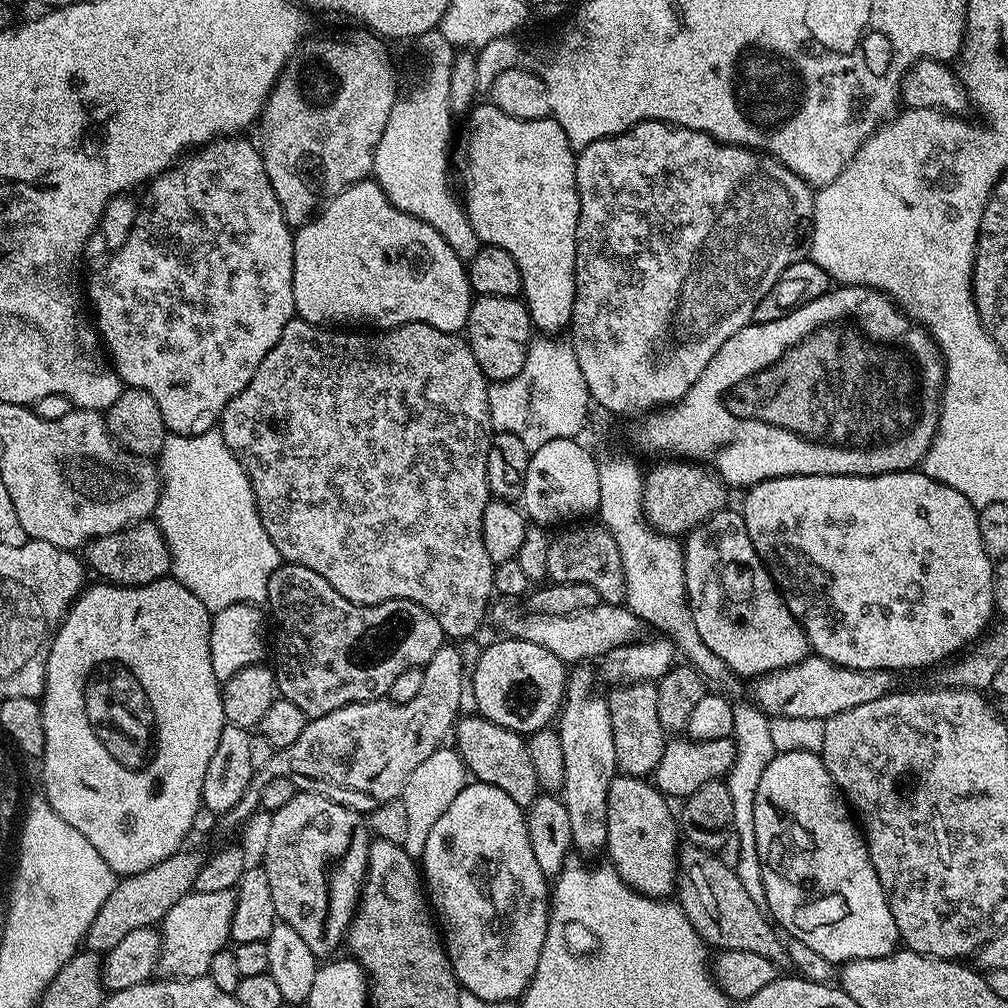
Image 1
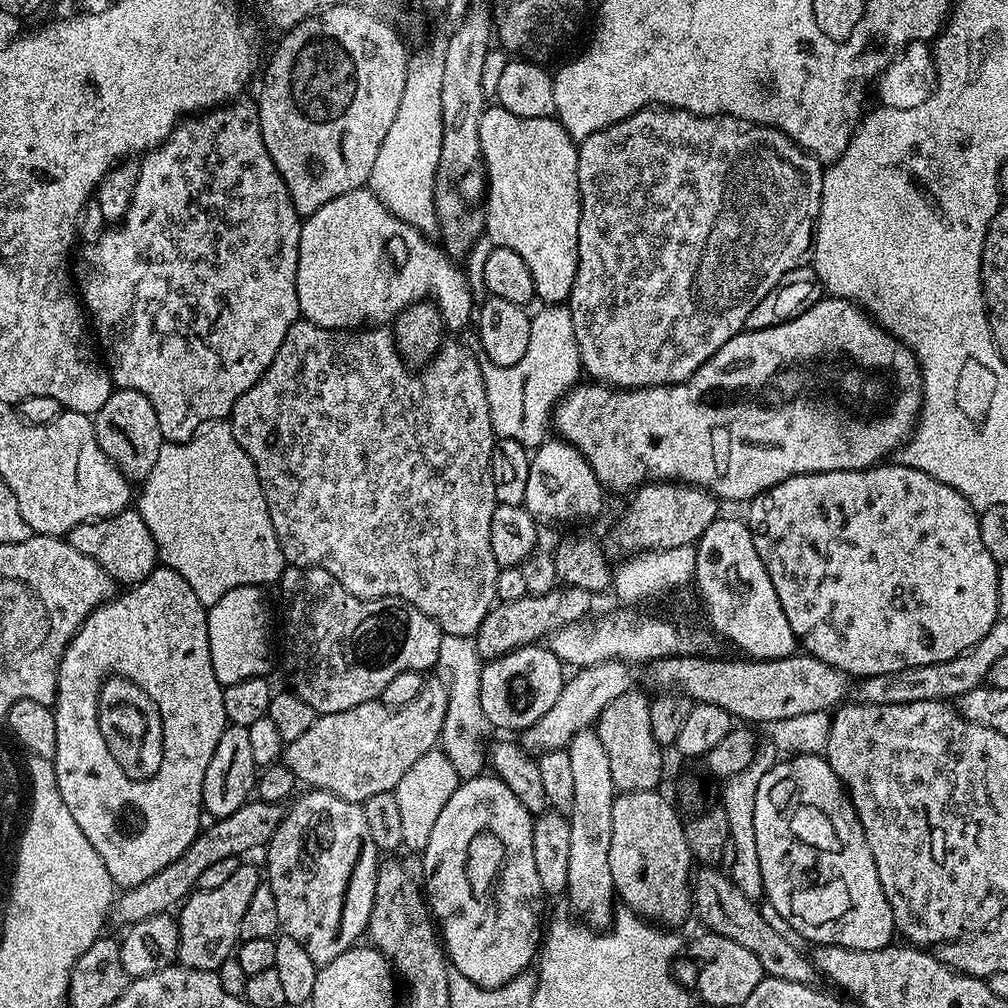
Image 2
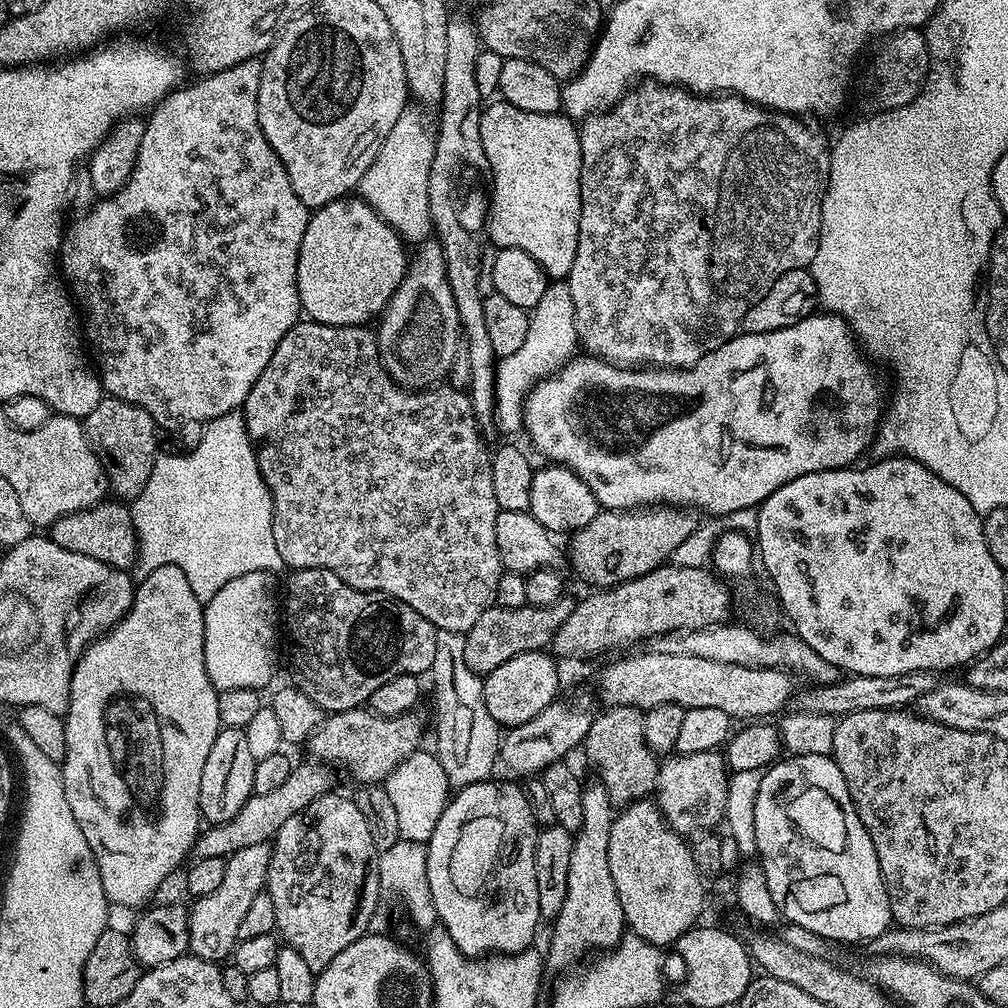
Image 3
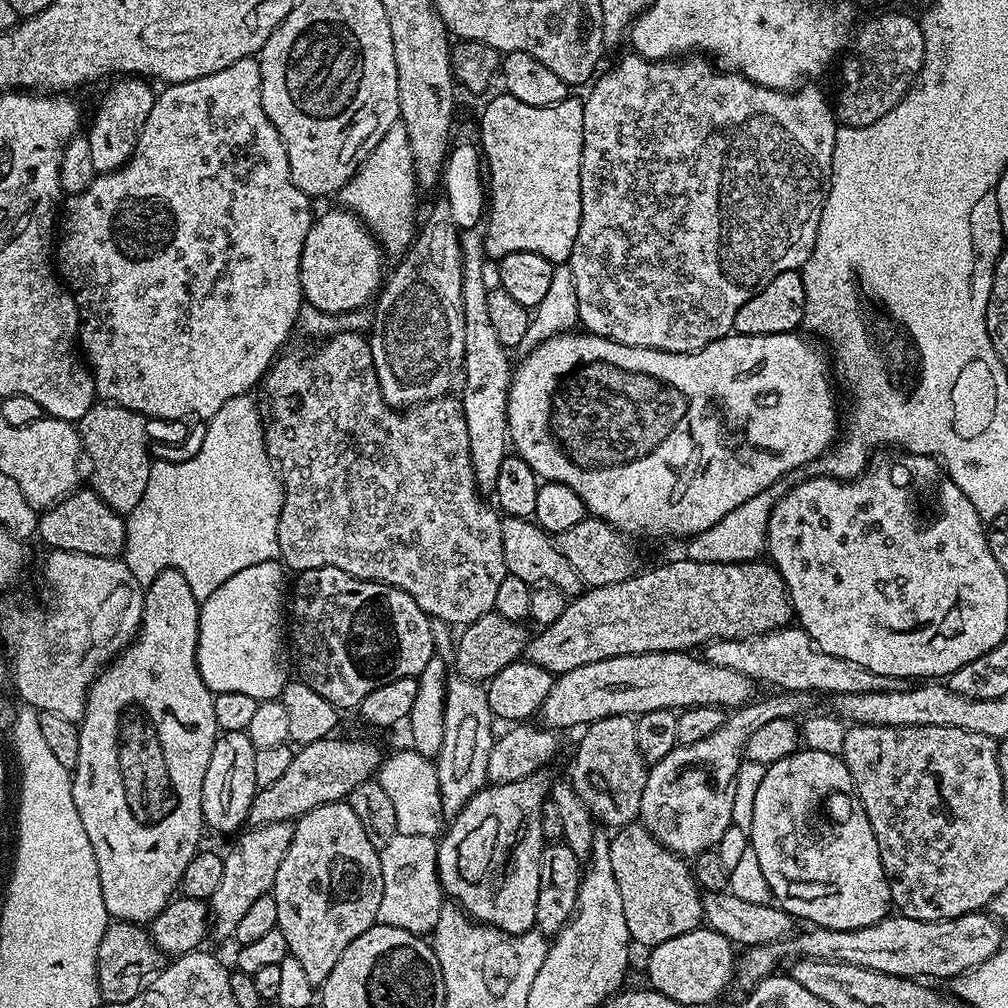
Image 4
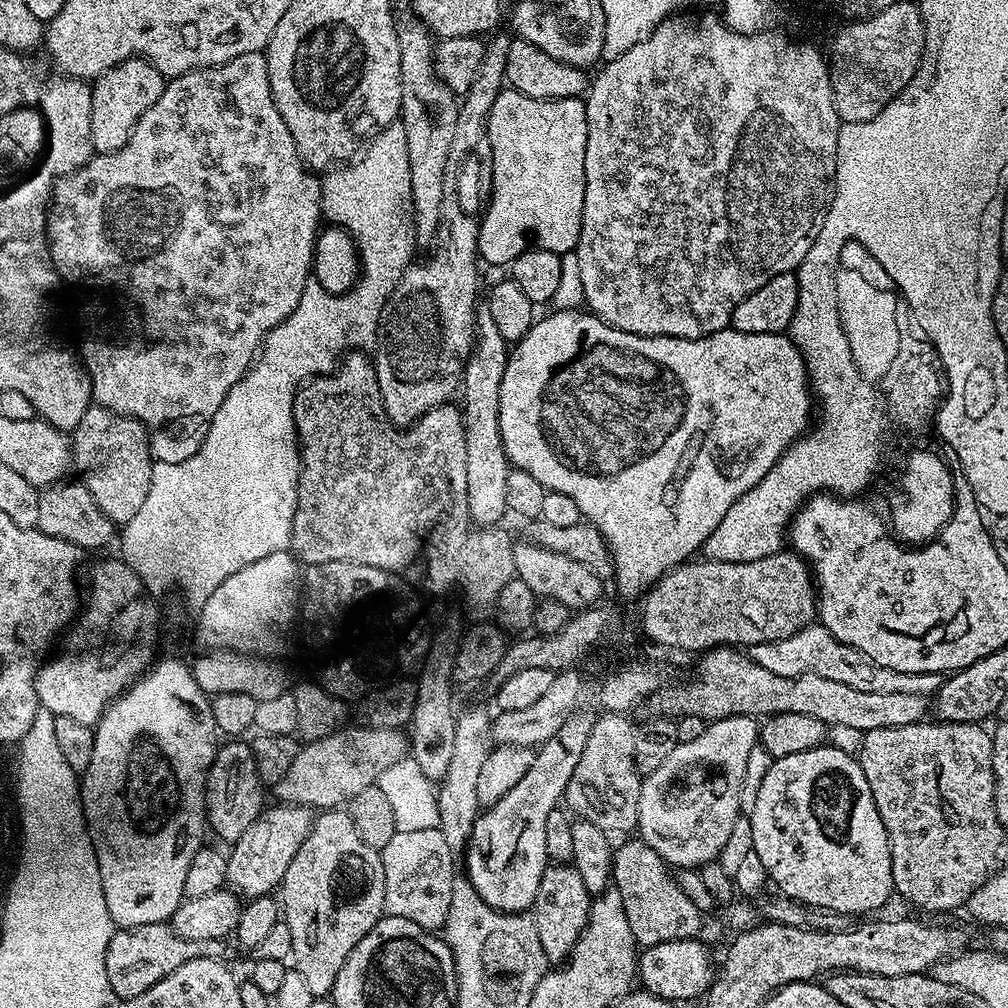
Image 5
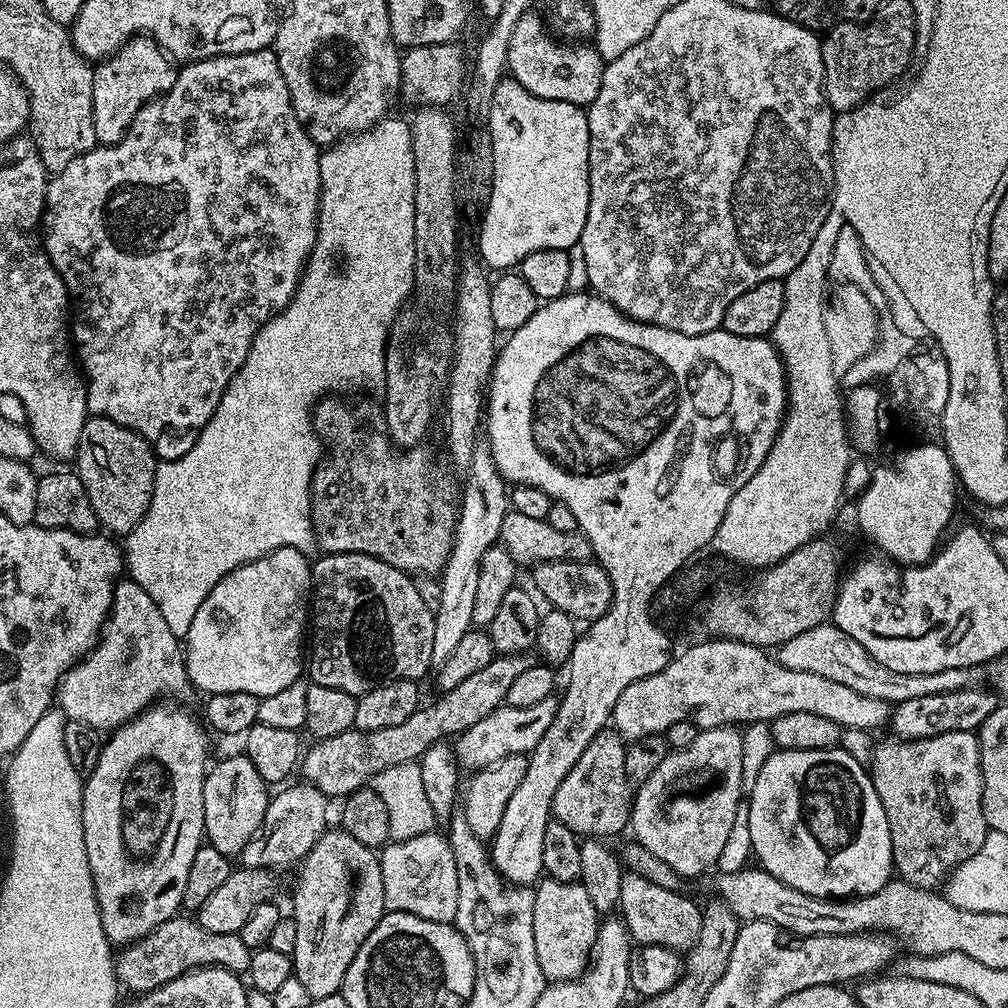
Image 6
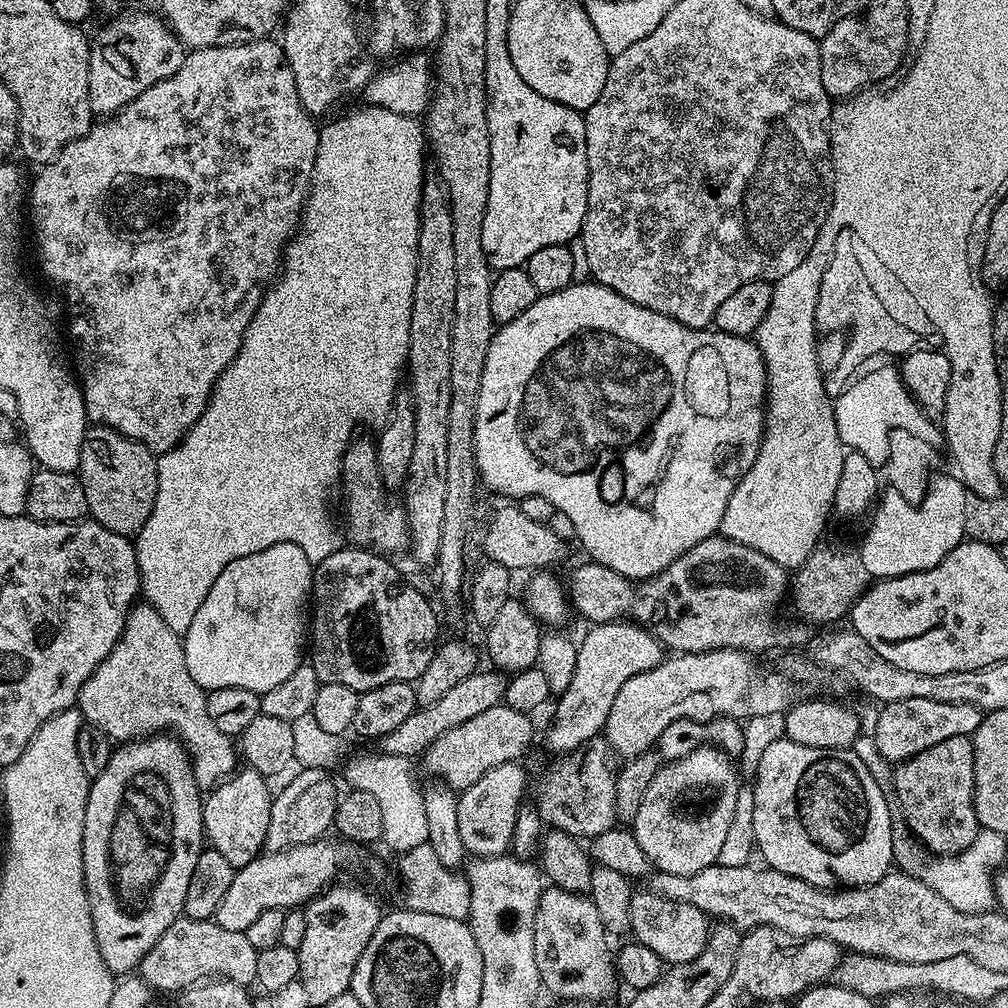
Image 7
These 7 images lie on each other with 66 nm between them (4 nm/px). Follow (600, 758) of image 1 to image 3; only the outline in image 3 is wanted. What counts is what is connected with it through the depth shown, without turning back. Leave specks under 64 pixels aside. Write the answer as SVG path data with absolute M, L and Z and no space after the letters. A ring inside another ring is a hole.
M599 782L590 783L582 794L582 822L574 833L570 854L570 878L566 886L566 902L555 916L552 945L546 964L549 969L564 968L572 964L583 952L591 948L611 950L624 939L626 925L614 878L610 878L610 826L614 819L614 805Z

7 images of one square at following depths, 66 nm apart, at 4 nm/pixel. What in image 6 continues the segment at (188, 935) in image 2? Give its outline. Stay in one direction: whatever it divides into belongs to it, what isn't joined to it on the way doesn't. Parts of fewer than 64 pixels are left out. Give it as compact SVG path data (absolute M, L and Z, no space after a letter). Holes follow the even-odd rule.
M307 782L289 783L281 787L280 792L271 797L266 806L266 818L259 832L240 851L239 863L245 868L267 868L277 870L287 864L295 865L303 860L305 854L318 842L318 838L329 827L329 797L322 794L315 786ZM292 784L292 785L291 785ZM289 787L289 788L288 788Z

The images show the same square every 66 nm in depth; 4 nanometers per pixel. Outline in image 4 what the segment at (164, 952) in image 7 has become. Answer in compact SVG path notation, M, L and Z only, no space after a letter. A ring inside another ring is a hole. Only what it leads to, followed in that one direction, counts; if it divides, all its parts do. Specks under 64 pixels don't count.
M112 922L98 942L96 981L101 1001L122 1006L139 994L146 981L161 967L162 953L152 942L147 927L131 922Z

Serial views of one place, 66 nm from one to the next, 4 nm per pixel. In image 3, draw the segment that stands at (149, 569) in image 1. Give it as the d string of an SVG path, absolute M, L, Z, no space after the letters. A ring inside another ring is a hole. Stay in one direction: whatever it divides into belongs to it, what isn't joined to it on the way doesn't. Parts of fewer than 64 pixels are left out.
M101 502L92 508L83 508L74 514L58 518L50 525L50 539L58 542L62 550L86 554L90 558L98 558L98 562L106 562L115 568L128 570L138 559L132 509L124 502L108 503Z

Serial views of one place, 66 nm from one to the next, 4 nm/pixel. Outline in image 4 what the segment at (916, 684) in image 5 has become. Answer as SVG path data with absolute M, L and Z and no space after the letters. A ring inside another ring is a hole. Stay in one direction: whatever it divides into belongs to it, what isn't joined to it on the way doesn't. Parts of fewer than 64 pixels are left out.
M789 626L780 628L777 632L762 632L745 640L713 640L702 652L703 659L709 664L717 664L730 670L738 670L738 674L749 676L753 682L760 680L764 684L773 684L773 689L785 692L836 692L845 694L852 692L905 692L910 684L903 676L883 676L874 674L858 662L846 662L846 658L834 658L834 654L826 654L813 645L812 639L807 636L803 628Z

